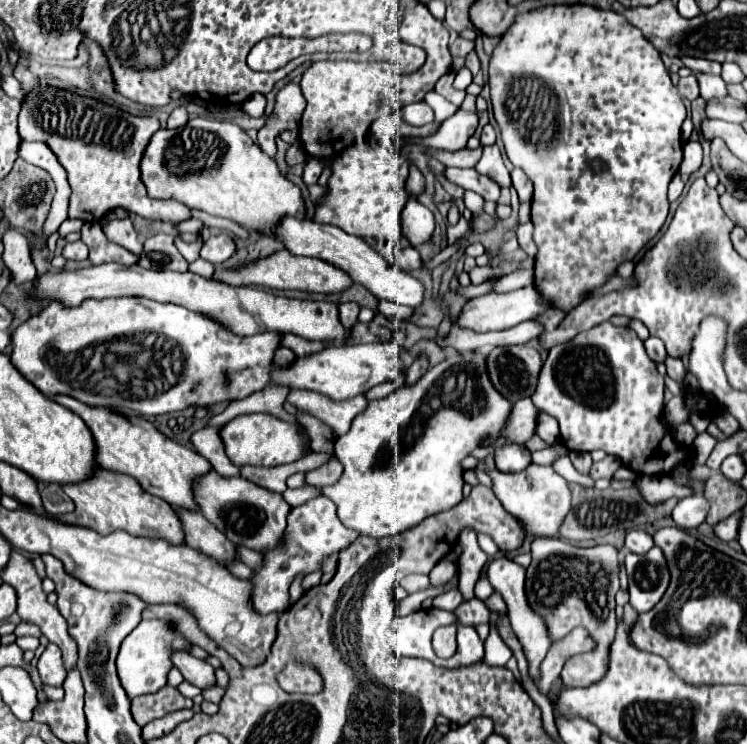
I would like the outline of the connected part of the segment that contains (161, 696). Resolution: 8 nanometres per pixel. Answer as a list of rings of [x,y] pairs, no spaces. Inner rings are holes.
[[[170,685],[160,689],[160,693],[136,697],[136,701],[132,701],[132,717],[140,727],[178,709],[192,709],[192,699],[186,699],[176,687]]]

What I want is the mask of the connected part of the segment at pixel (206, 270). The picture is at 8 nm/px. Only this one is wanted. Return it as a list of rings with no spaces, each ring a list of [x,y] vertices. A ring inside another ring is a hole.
[[[196,259],[196,261],[192,261],[192,263],[188,265],[188,271],[199,274],[205,278],[211,278],[214,274],[214,267],[208,265],[208,261],[204,261],[204,259]]]

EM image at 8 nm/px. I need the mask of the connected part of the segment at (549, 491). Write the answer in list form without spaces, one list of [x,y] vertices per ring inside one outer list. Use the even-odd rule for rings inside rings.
[[[528,465],[518,473],[502,473],[498,469],[486,469],[492,479],[492,491],[504,505],[508,513],[518,517],[526,531],[536,537],[554,537],[558,535],[560,521],[564,513],[570,509],[570,489],[564,477],[560,477],[552,467],[542,465]]]

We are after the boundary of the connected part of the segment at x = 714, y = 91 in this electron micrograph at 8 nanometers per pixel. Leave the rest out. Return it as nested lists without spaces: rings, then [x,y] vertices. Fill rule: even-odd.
[[[696,73],[698,79],[698,87],[700,87],[700,95],[704,99],[712,99],[712,97],[726,97],[726,83],[722,81],[720,75],[710,75],[710,73]]]

